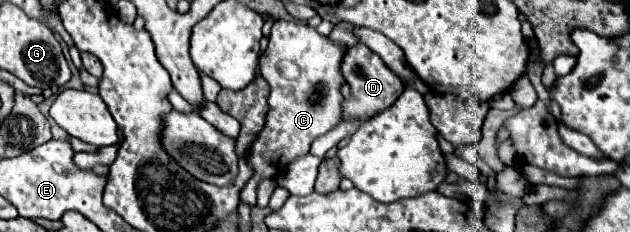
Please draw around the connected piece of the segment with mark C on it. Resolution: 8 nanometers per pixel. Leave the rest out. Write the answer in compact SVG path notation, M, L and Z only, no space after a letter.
M276 20L270 32L268 48L260 54L260 74L270 86L268 116L264 128L244 152L246 164L252 168L252 178L244 184L240 200L254 206L256 188L266 178L276 178L284 166L310 152L312 142L338 126L342 120L344 96L340 86L346 82L340 64L348 52L328 36L322 36L314 26L300 20Z

